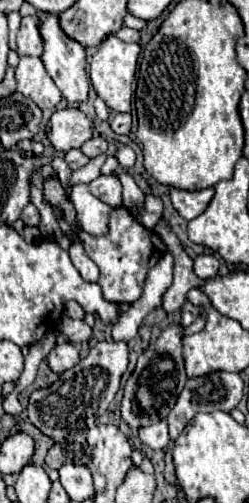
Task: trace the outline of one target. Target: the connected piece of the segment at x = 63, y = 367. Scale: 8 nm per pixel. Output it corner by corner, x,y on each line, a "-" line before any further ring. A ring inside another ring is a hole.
59,343
47,355
47,363
49,363
51,371
63,373
63,371
67,371
79,363
79,351
71,343

